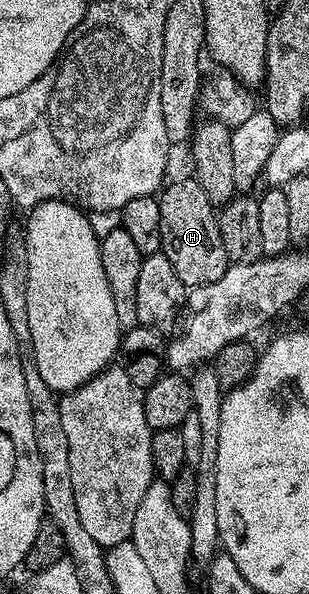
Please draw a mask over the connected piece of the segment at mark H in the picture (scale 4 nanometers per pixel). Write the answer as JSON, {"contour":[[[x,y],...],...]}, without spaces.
{"contour":[[[188,176],[171,182],[169,181],[158,194],[162,212],[161,251],[166,260],[174,264],[174,272],[178,272],[178,280],[182,280],[184,287],[214,284],[214,280],[219,280],[222,272],[226,272],[230,265],[226,248],[222,248],[217,211],[195,177]]]}

